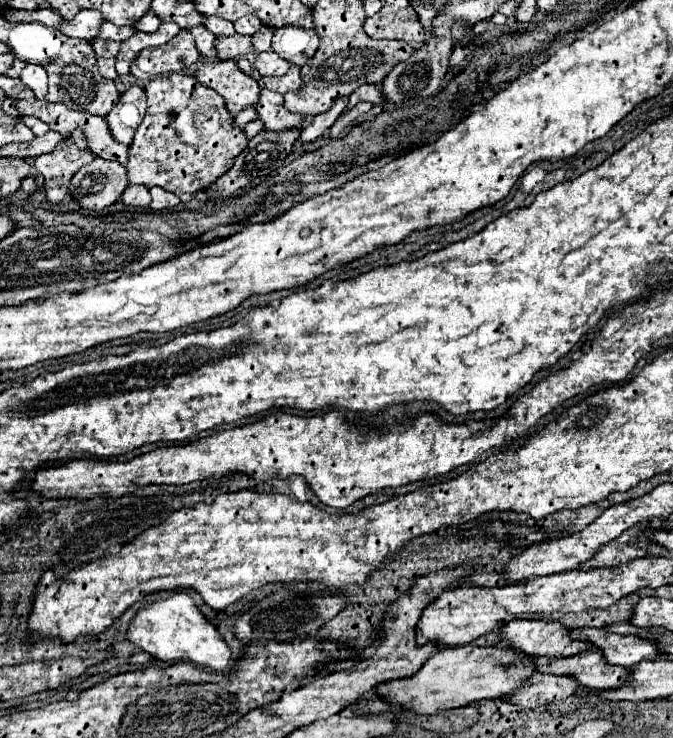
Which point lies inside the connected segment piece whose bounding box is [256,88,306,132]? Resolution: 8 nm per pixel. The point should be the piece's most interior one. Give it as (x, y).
(271, 111)

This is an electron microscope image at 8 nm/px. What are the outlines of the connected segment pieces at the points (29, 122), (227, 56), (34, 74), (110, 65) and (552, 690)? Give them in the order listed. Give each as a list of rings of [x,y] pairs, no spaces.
[[[24,116],[22,122],[34,132],[34,136],[44,136],[44,134],[50,130],[50,128],[46,126],[46,122],[42,122],[42,120],[36,118],[36,116]]]
[[[236,34],[236,36],[216,36],[214,40],[214,48],[220,60],[232,60],[240,54],[252,52],[252,36],[244,36],[244,34]]]
[[[26,64],[26,68],[22,70],[20,74],[20,80],[32,88],[34,96],[38,100],[44,100],[46,94],[48,94],[48,76],[46,76],[46,70],[38,64]]]
[[[98,58],[98,66],[100,66],[100,74],[104,78],[114,80],[118,76],[116,74],[116,68],[114,68],[114,58]]]
[[[534,672],[530,680],[518,692],[512,692],[506,700],[512,704],[518,704],[522,708],[538,708],[542,704],[550,702],[560,702],[572,694],[580,684],[576,682],[574,676],[556,676],[556,674],[546,674],[546,672]]]

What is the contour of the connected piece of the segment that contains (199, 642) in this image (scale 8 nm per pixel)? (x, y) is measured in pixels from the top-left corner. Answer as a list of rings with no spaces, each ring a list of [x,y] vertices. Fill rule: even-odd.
[[[176,592],[166,600],[158,600],[142,608],[134,616],[126,638],[162,662],[186,660],[214,672],[224,672],[232,660],[232,650],[220,636],[218,628],[202,616],[202,612],[186,592]]]

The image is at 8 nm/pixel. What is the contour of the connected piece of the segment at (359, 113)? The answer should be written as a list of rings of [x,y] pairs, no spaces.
[[[360,102],[352,110],[342,112],[342,116],[338,116],[338,120],[330,128],[330,140],[338,140],[340,134],[342,134],[342,130],[348,128],[348,126],[352,126],[352,124],[356,124],[368,110],[370,110],[370,104],[368,102]]]

